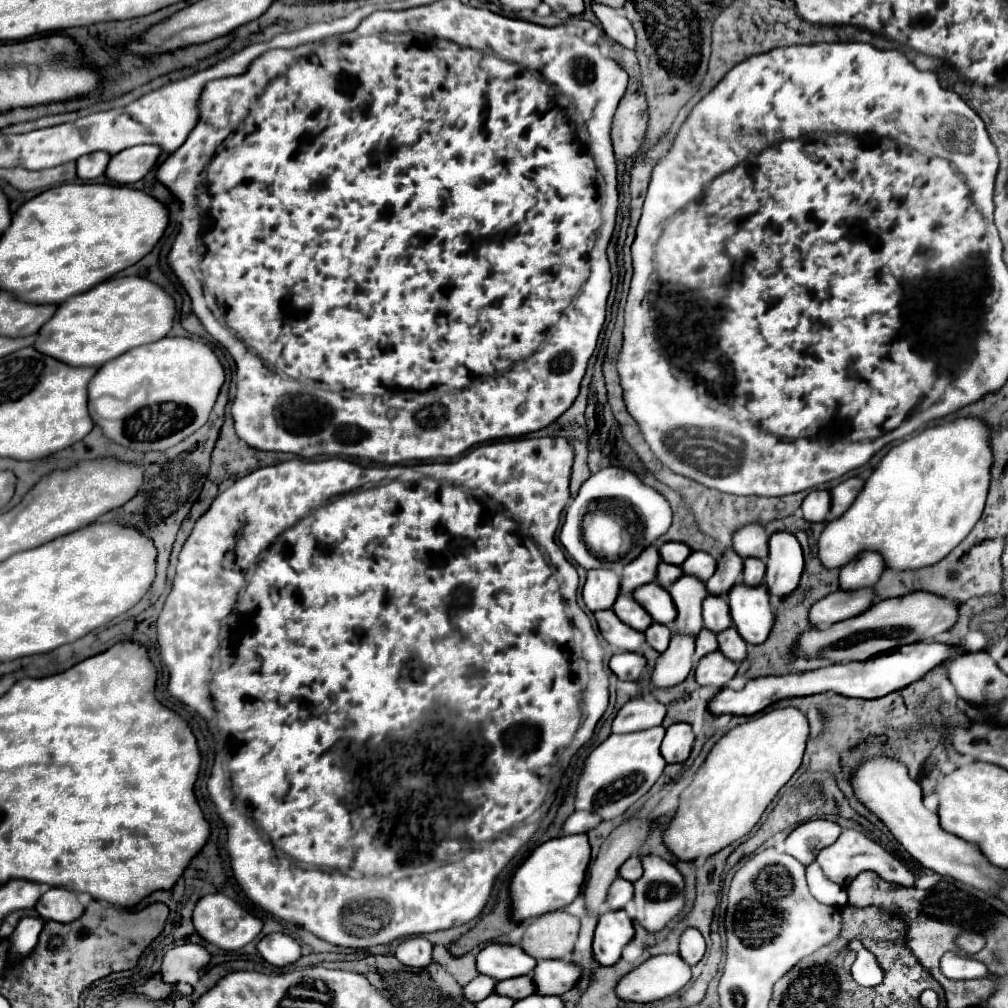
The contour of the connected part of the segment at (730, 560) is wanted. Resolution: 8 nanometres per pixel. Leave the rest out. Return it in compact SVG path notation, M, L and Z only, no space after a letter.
M725 550L723 556L717 560L717 570L715 574L707 580L707 590L709 594L725 594L735 586L741 578L743 570L743 558L735 550Z

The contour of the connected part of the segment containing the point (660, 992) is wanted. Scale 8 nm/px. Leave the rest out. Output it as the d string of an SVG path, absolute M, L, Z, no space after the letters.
M659 954L645 960L619 978L617 998L623 1002L655 1002L681 990L691 980L691 966L685 966L677 954Z

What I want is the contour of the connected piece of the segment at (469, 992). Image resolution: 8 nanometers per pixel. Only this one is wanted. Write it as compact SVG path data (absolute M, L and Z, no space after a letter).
M479 974L475 980L471 980L465 988L463 988L463 996L469 1002L479 1002L483 998L487 998L493 992L493 986L497 982L493 982L493 978L485 978L483 974Z

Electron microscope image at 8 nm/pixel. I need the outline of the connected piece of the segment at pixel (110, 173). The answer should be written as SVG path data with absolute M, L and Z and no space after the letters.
M133 146L111 156L105 176L115 184L133 184L141 180L157 162L161 154L159 146Z

